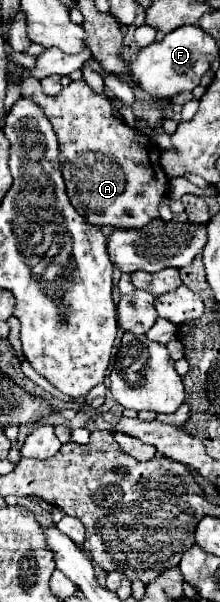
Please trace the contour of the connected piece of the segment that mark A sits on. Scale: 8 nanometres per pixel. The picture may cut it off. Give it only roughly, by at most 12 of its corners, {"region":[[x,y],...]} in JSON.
{"region":[[83,80],[21,82],[95,226],[143,228],[169,192],[159,146]]}

